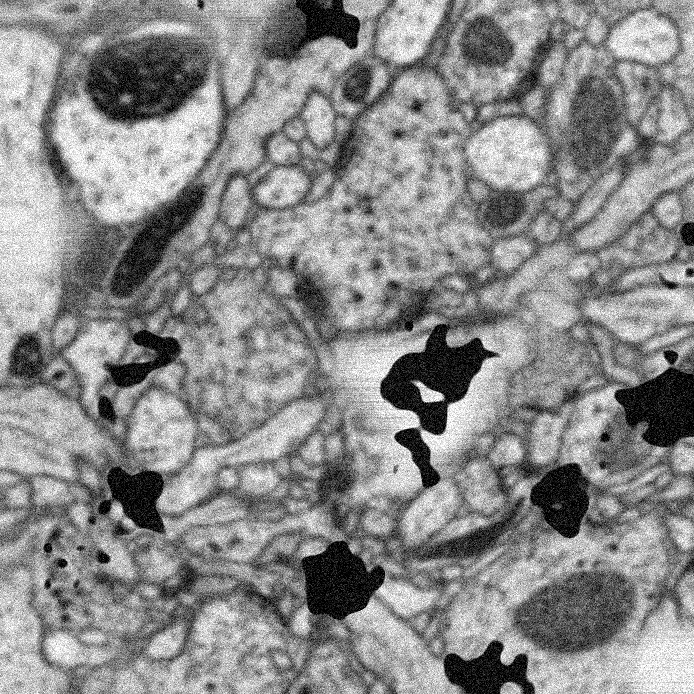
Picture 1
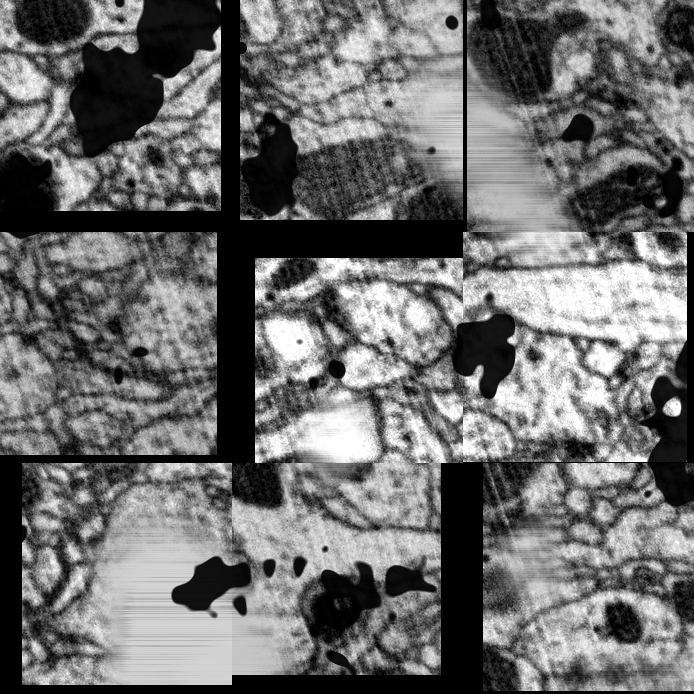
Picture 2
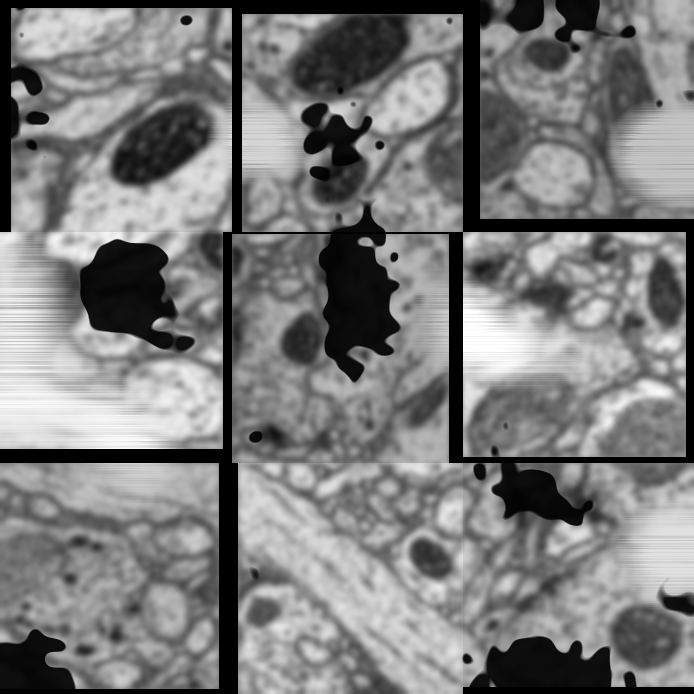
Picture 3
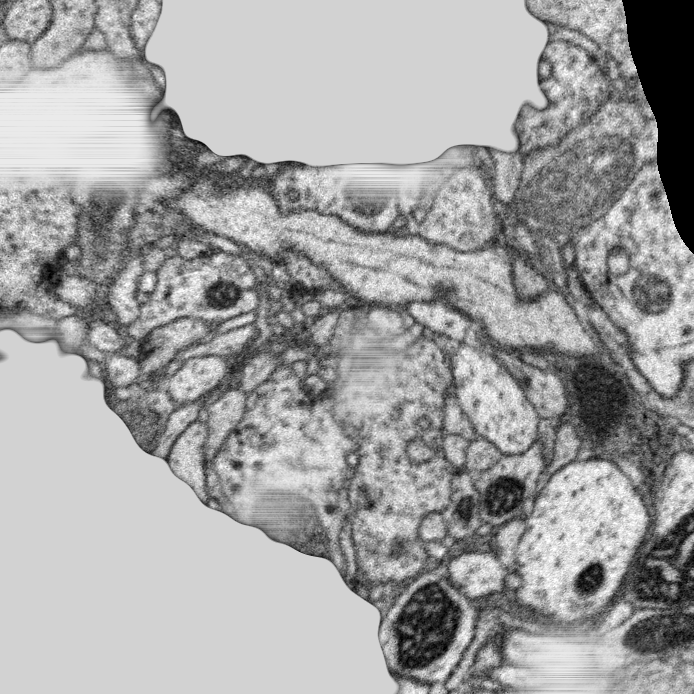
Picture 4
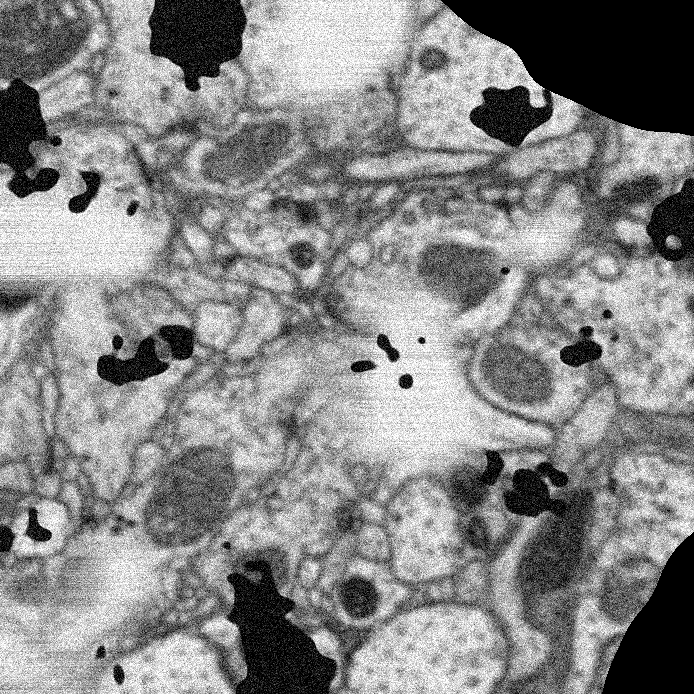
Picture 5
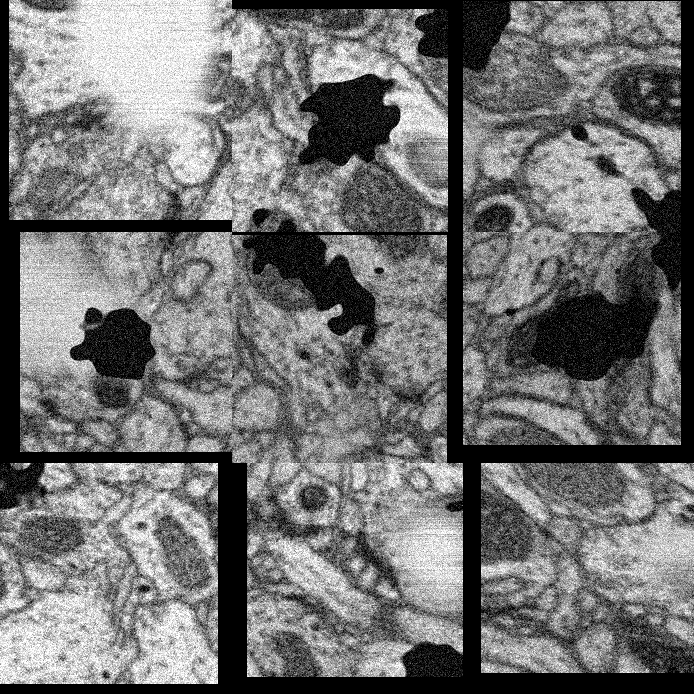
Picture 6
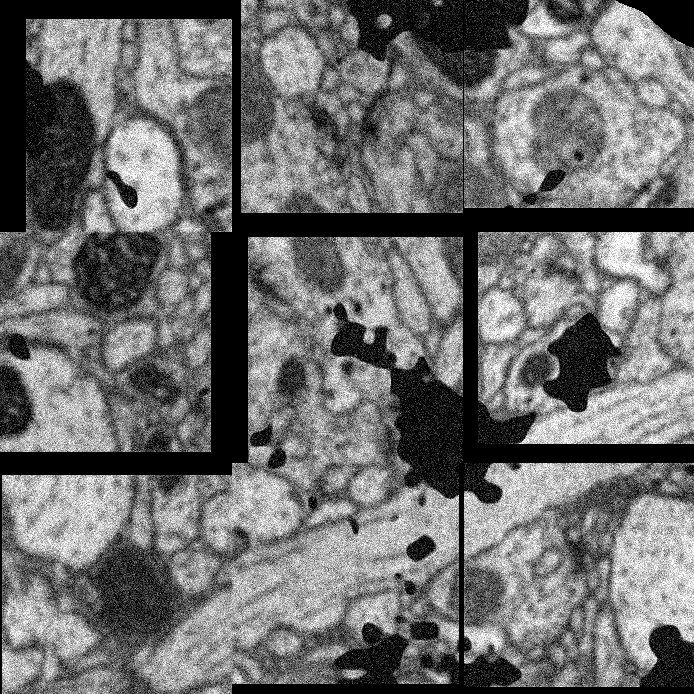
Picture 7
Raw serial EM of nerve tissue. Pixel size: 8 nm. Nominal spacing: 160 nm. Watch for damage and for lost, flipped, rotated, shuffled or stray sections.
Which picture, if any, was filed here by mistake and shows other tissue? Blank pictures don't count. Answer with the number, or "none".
2

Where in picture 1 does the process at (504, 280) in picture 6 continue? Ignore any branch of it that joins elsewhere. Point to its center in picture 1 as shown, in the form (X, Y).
(161, 432)

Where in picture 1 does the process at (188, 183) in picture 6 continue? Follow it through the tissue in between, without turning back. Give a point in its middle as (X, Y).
(511, 154)

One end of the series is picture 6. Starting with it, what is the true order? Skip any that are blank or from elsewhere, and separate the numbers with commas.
6, 5, 4, 7, 3, 1

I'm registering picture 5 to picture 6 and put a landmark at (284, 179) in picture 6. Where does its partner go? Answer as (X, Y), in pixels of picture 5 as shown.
(162, 567)

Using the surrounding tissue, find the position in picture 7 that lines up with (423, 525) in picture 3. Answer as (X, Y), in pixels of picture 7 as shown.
(510, 358)

